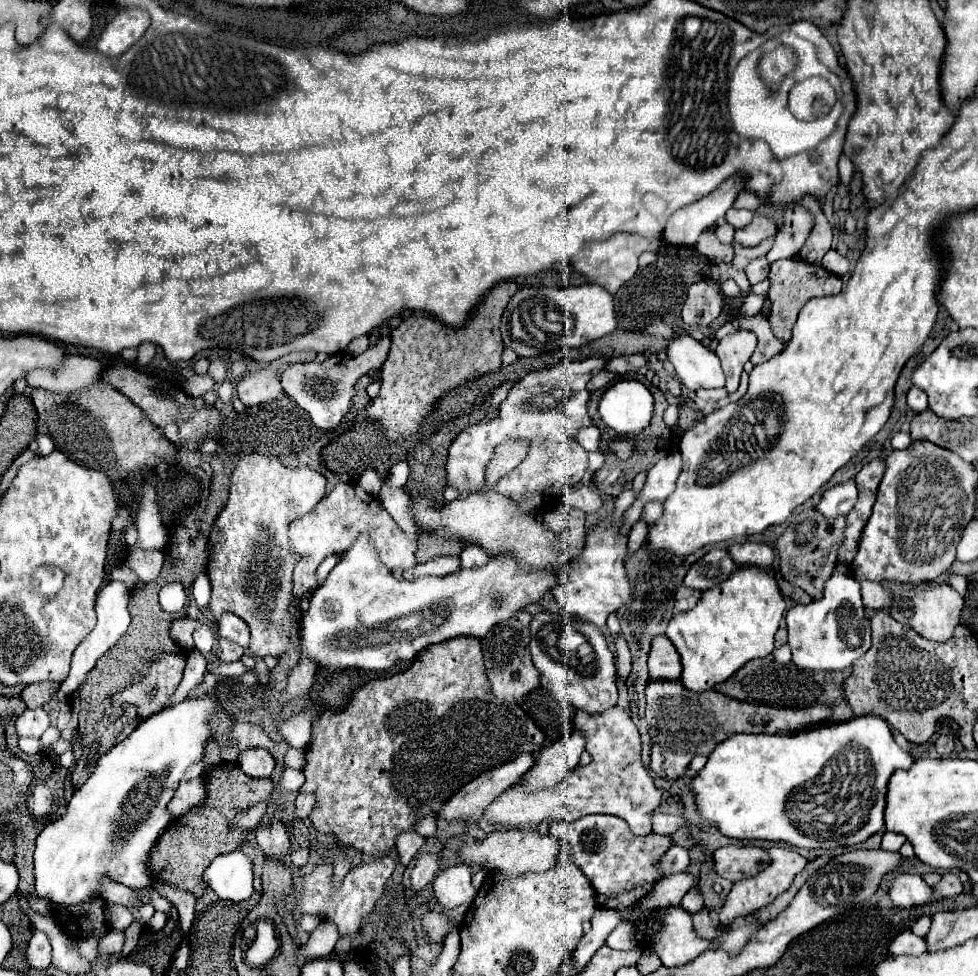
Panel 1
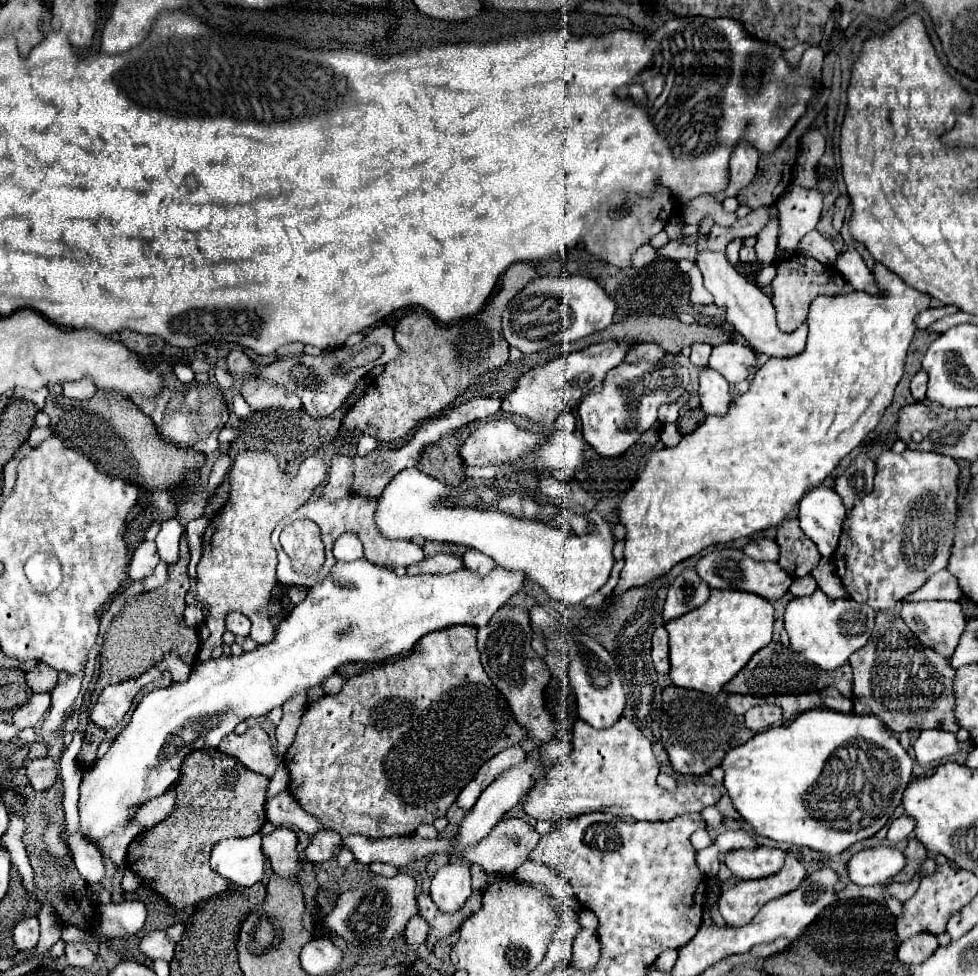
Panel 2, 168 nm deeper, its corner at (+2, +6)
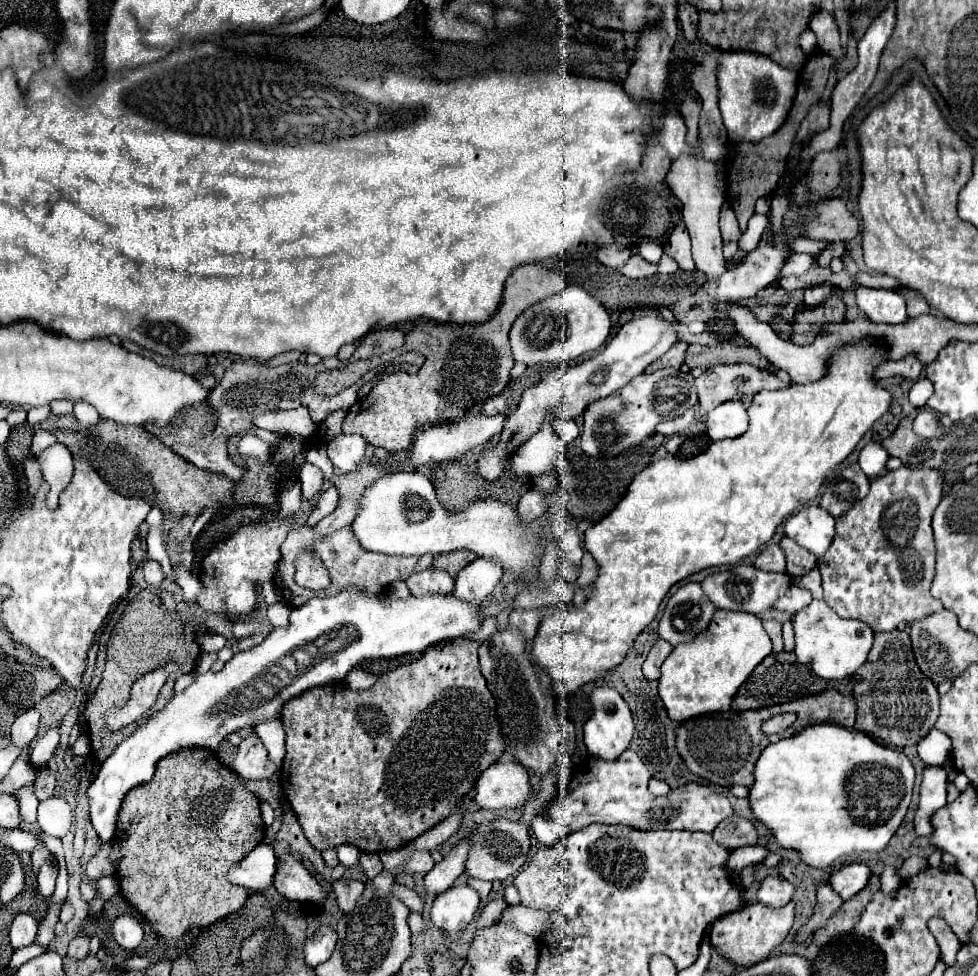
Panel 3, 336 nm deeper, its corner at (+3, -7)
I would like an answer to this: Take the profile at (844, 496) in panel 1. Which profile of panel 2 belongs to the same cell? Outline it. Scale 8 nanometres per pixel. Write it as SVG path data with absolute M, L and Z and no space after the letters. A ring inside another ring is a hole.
M815 487L799 501L799 527L823 557L831 557L837 549L845 513L841 499L829 487Z

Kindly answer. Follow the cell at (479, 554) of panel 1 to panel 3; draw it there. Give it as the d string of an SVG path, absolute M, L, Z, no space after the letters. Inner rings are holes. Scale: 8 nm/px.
M478 558L472 564L464 566L464 570L460 570L452 594L466 602L484 602L500 584L502 576L504 572L498 562Z

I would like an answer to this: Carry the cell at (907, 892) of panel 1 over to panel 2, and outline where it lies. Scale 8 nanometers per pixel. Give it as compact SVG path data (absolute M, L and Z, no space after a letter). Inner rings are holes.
M867 847L855 853L849 863L849 879L857 885L881 885L889 877L895 877L905 865L905 857L895 847Z

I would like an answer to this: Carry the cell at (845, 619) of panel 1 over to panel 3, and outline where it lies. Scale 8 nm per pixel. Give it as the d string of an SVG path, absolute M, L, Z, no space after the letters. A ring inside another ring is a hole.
M814 600L808 608L800 610L792 624L796 636L796 660L800 664L808 664L814 674L824 680L842 680L852 676L866 662L872 648L874 632L860 620L840 618L824 600Z

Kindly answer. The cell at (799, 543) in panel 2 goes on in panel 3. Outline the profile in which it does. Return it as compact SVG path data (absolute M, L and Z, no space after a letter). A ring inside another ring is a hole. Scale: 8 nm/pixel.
M782 538L780 548L784 550L786 560L788 560L788 570L786 570L788 576L792 576L792 578L794 576L804 576L816 566L816 558L808 550L804 550L796 542L792 542L790 538Z

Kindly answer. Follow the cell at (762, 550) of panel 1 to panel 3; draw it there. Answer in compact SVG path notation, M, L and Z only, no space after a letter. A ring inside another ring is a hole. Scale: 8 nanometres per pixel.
M768 544L756 556L754 566L764 572L784 572L786 570L786 556L778 544Z

